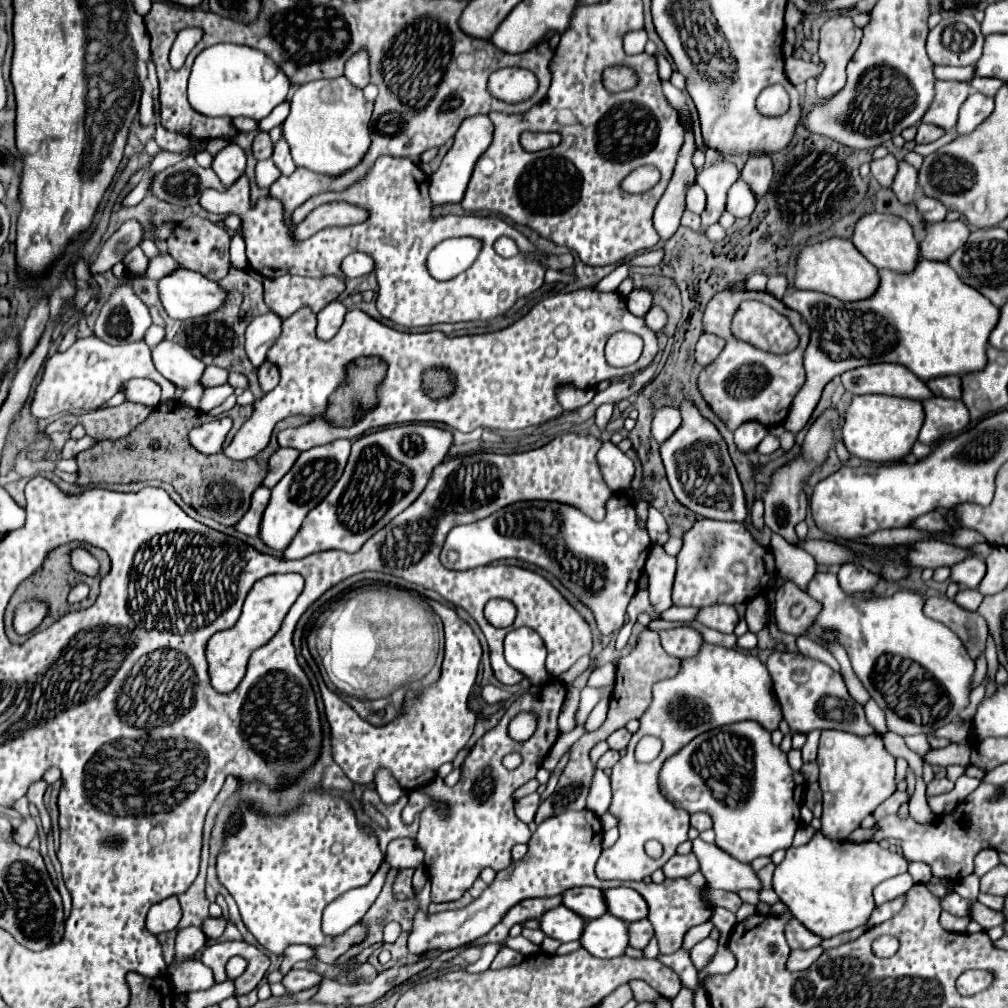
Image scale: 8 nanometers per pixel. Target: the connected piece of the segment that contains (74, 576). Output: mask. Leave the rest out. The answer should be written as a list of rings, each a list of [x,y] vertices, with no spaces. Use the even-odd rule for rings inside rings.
[[[61,546],[61,548],[55,548],[53,552],[49,552],[49,556],[45,558],[43,566],[41,566],[41,568],[39,568],[39,570],[37,570],[33,576],[29,576],[29,578],[27,578],[27,580],[25,580],[25,582],[23,582],[23,584],[21,584],[21,586],[15,590],[15,594],[11,596],[11,600],[9,600],[9,606],[7,606],[7,610],[5,610],[5,632],[7,632],[7,638],[9,638],[11,642],[17,642],[17,644],[21,642],[17,636],[13,636],[13,634],[11,634],[11,614],[15,612],[15,606],[17,606],[19,602],[23,602],[23,600],[29,600],[29,598],[33,598],[33,596],[43,596],[43,598],[45,598],[45,600],[51,604],[51,612],[49,612],[49,616],[45,618],[45,626],[53,624],[55,620],[59,620],[63,614],[67,614],[67,612],[69,612],[69,610],[73,610],[75,606],[77,606],[77,608],[87,608],[87,606],[91,606],[91,604],[95,602],[95,598],[97,598],[97,594],[99,594],[99,580],[101,580],[101,578],[103,578],[103,576],[109,572],[109,558],[107,558],[107,554],[105,554],[103,550],[99,550],[99,548],[93,548],[93,546],[91,546],[91,550],[93,550],[93,556],[99,560],[99,576],[97,576],[97,578],[89,578],[89,576],[83,576],[83,574],[79,574],[79,572],[75,572],[75,570],[71,568],[71,562],[69,562],[69,554],[71,554],[71,550],[73,550],[73,548],[65,548],[65,546]],[[77,582],[85,582],[85,584],[91,588],[91,592],[89,592],[87,600],[83,600],[83,602],[79,602],[79,604],[75,604],[75,606],[73,606],[73,604],[67,604],[67,592],[69,592],[69,590],[71,590],[71,588],[73,588]]]

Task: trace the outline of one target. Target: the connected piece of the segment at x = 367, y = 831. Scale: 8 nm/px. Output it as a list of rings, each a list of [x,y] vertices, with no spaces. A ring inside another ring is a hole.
[[[311,790],[303,794],[301,804],[287,814],[273,816],[253,810],[247,800],[243,800],[241,814],[241,824],[223,834],[223,846],[217,856],[217,880],[237,902],[243,922],[247,930],[257,938],[257,942],[273,954],[283,954],[283,950],[291,944],[307,944],[315,950],[315,958],[325,964],[333,964],[351,946],[361,943],[367,936],[367,928],[360,923],[336,938],[325,936],[321,930],[321,914],[325,906],[347,890],[369,884],[385,858],[379,848],[375,830],[357,822],[351,804],[343,796]]]

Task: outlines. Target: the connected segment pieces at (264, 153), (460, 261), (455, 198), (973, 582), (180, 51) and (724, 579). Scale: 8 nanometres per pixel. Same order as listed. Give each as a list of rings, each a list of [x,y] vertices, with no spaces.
[[[259,132],[253,140],[253,156],[257,160],[267,160],[273,154],[273,142],[267,132]]]
[[[471,237],[443,240],[429,252],[425,266],[435,280],[451,280],[475,262],[479,244],[479,240]]]
[[[487,114],[469,116],[463,120],[461,128],[455,134],[455,142],[453,142],[451,150],[441,160],[441,166],[437,168],[437,172],[431,174],[429,194],[431,194],[431,200],[435,206],[449,204],[449,202],[461,202],[465,188],[467,188],[467,182],[471,178],[471,172],[473,172],[473,164],[479,160],[479,156],[485,152],[485,148],[489,148],[491,140],[493,140],[493,124],[491,124]]]
[[[967,558],[951,568],[951,582],[957,582],[965,588],[977,588],[983,576],[985,576],[985,562],[979,558]]]
[[[183,28],[175,42],[173,42],[173,48],[171,48],[171,66],[175,70],[179,70],[183,64],[185,64],[185,58],[187,54],[195,48],[195,44],[203,38],[203,30],[201,28]]]
[[[695,520],[693,528],[683,534],[683,548],[677,554],[673,604],[693,608],[741,604],[767,592],[777,578],[774,555],[769,550],[759,544],[741,522]]]

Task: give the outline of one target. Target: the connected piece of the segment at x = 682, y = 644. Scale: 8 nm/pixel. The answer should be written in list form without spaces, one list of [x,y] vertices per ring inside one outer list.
[[[661,630],[661,646],[675,658],[691,658],[697,654],[703,638],[697,630]]]

